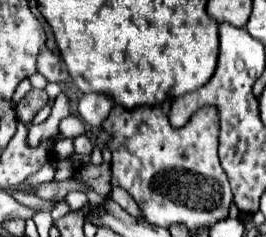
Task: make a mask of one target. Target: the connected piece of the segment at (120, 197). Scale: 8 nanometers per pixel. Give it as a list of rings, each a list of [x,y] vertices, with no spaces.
[[[115,186],[113,190],[111,190],[111,198],[125,210],[125,212],[129,212],[131,216],[135,216],[135,218],[139,218],[141,216],[141,210],[139,210],[139,206],[135,204],[135,200],[123,190],[123,188],[119,188],[119,186]]]

